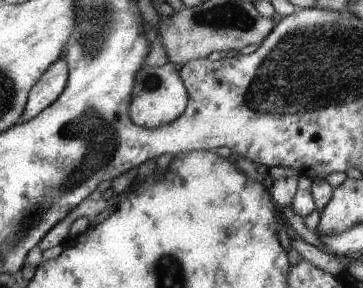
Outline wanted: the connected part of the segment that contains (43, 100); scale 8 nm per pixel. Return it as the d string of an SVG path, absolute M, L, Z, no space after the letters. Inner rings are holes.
M62 55L53 60L35 84L31 85L23 112L16 120L16 124L32 119L43 108L49 106L59 96L59 93L63 92L67 77L68 66Z

